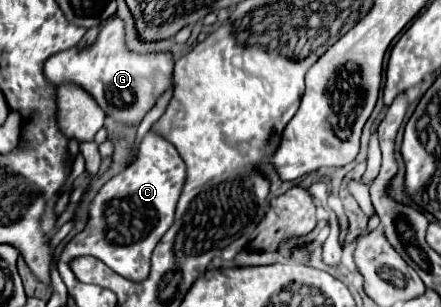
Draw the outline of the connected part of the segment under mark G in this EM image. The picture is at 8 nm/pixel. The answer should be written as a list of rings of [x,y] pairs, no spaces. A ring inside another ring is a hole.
[[[117,17],[109,21],[109,25],[103,25],[97,39],[85,49],[77,49],[75,45],[67,51],[51,55],[43,65],[43,73],[45,79],[55,87],[63,83],[73,83],[85,89],[105,111],[107,117],[137,127],[145,117],[145,113],[155,105],[155,101],[167,89],[173,87],[173,67],[175,59],[169,51],[157,53],[131,51],[125,43],[125,23]]]

